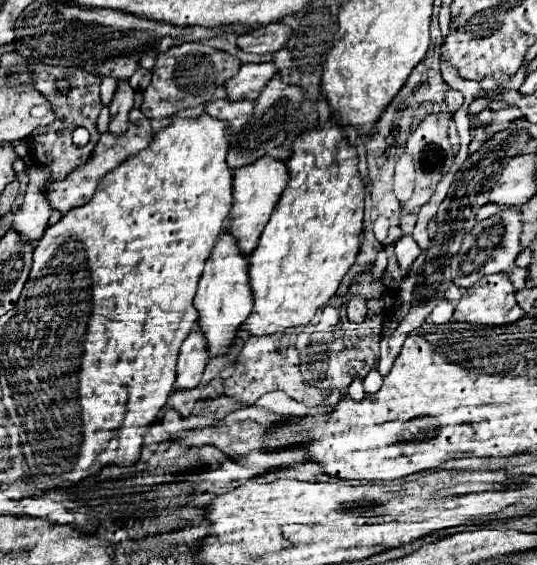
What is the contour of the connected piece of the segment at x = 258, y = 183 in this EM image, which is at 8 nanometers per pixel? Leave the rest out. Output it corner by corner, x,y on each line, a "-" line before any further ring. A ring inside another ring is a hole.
261,157
261,161
255,161
253,165
247,165
245,169
235,169
233,207
231,207
227,223
223,225
223,231
233,235
233,239
237,241
237,245
245,257
249,257
251,251
257,247
261,231
267,225
271,211
287,185
287,179
289,177
287,177
285,161
275,161
273,157

